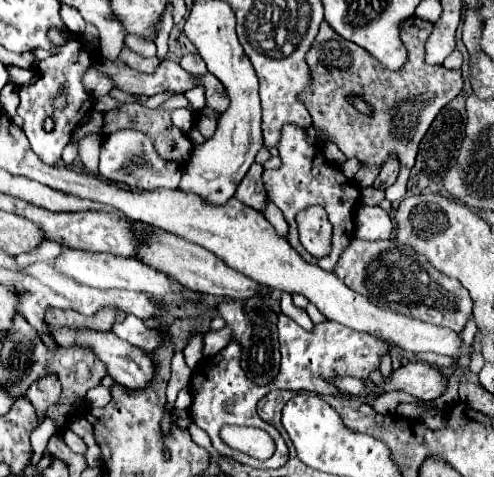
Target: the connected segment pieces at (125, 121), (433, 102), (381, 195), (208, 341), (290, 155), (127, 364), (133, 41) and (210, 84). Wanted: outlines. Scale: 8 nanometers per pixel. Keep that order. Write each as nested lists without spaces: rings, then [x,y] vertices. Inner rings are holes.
[[[122,104],[122,108],[106,112],[106,128],[104,134],[112,134],[122,128],[136,128],[144,130],[146,134],[152,134],[156,138],[156,150],[164,154],[164,158],[172,158],[174,162],[180,162],[184,168],[192,154],[192,144],[174,126],[170,118],[170,110],[152,110],[142,104]]]
[[[412,16],[404,26],[400,28],[400,40],[404,48],[408,50],[406,64],[400,70],[388,70],[384,64],[380,64],[370,52],[364,48],[344,40],[340,34],[336,34],[326,22],[322,22],[320,32],[312,44],[312,50],[308,52],[308,66],[314,76],[314,84],[304,94],[304,104],[308,104],[308,110],[312,114],[312,122],[316,130],[322,130],[324,136],[334,142],[346,158],[358,158],[364,168],[370,166],[384,166],[390,156],[396,156],[402,168],[412,168],[414,158],[418,152],[418,144],[424,138],[428,126],[436,118],[436,114],[442,110],[444,104],[454,100],[462,92],[462,70],[448,70],[442,64],[432,66],[426,62],[426,40],[430,38],[434,30],[434,24],[428,20],[422,20],[418,16]],[[350,96],[358,96],[366,100],[372,106],[370,114],[362,114],[356,110],[350,102]]]
[[[372,187],[363,188],[361,190],[361,199],[364,205],[378,206],[385,199],[385,191],[374,190]]]
[[[224,326],[222,330],[216,330],[216,332],[208,332],[204,336],[204,356],[212,356],[212,354],[220,352],[230,342],[230,336],[232,336],[232,330],[228,326]]]
[[[284,126],[280,146],[278,146],[282,166],[280,170],[266,170],[264,172],[264,184],[268,190],[268,196],[274,200],[274,204],[284,212],[284,218],[290,226],[288,230],[288,240],[292,246],[302,254],[302,258],[310,264],[322,266],[326,272],[334,272],[336,262],[340,260],[344,248],[350,246],[352,234],[354,234],[354,212],[356,212],[356,198],[360,192],[354,188],[350,180],[342,174],[340,168],[332,166],[326,162],[322,150],[318,146],[312,146],[306,138],[306,130],[300,130],[298,126]],[[308,206],[322,206],[328,212],[328,220],[334,226],[334,238],[332,238],[332,252],[326,258],[314,258],[298,240],[298,226],[296,226],[296,214]]]
[[[60,328],[60,330],[52,330],[52,338],[56,342],[60,342],[60,346],[64,346],[64,348],[70,348],[70,346],[90,348],[96,354],[96,358],[106,366],[108,374],[116,382],[120,382],[120,384],[124,384],[128,388],[144,386],[144,382],[148,378],[152,378],[152,362],[150,362],[150,358],[142,350],[138,350],[136,346],[116,338],[116,334],[112,334],[112,332],[98,332],[98,330],[86,330],[86,328],[82,328],[82,330],[78,330],[78,328]]]
[[[136,34],[126,36],[126,46],[132,48],[132,52],[136,52],[140,56],[146,56],[146,58],[156,56],[156,46],[152,44],[152,40],[144,40],[144,38],[136,36]]]
[[[210,72],[202,78],[198,78],[198,82],[202,82],[206,88],[206,106],[216,110],[218,114],[222,114],[226,110],[226,106],[230,104],[226,98],[226,88],[222,86],[222,82],[216,80]]]

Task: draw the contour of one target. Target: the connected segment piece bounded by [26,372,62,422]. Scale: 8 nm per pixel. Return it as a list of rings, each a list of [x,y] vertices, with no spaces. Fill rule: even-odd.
[[[48,372],[42,378],[38,378],[38,382],[30,384],[30,390],[27,391],[26,396],[36,408],[36,416],[40,422],[42,418],[46,418],[46,410],[60,400],[60,394],[62,394],[62,384],[54,372]]]

